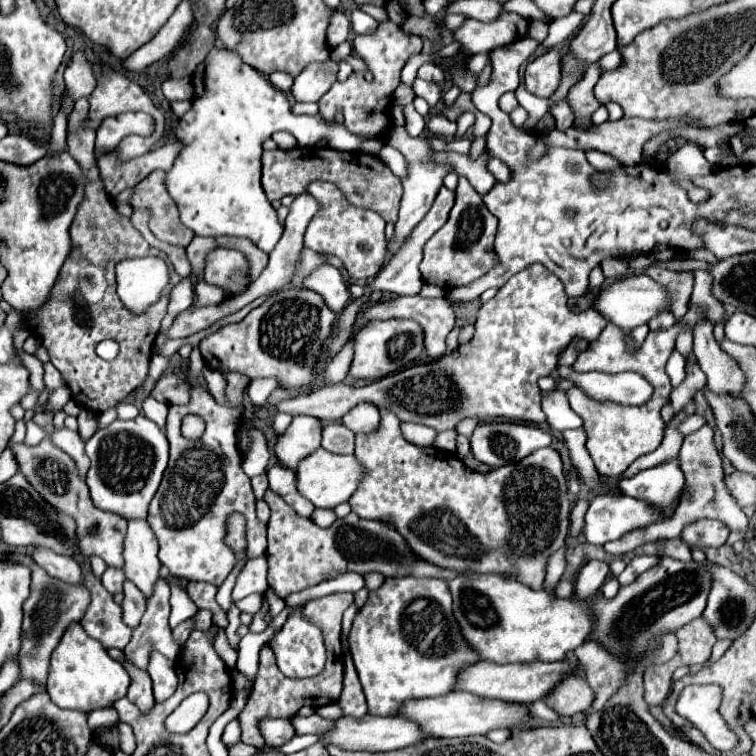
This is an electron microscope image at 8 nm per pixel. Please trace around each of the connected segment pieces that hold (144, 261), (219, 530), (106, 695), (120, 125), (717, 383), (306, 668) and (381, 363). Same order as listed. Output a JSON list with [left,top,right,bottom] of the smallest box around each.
[[117,257,168,315],[147,373,267,587],[47,623,131,711],[95,113,155,153],[695,321,745,397],[269,607,325,679],[349,319,423,379]]

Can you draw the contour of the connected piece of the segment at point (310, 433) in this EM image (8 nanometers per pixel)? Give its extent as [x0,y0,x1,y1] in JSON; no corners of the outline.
[273,415,323,471]

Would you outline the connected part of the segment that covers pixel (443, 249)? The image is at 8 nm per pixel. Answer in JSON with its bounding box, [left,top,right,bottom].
[421,177,497,289]

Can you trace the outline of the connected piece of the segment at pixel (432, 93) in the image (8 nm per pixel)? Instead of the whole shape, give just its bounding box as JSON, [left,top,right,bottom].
[413,79,441,107]

